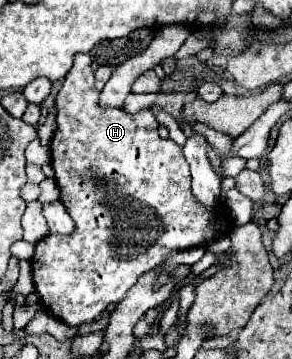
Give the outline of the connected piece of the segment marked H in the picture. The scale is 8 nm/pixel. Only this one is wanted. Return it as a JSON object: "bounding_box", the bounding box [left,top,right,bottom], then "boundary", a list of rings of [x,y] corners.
{"bounding_box":[33,53,233,327],"boundary":[[[79,53],[75,55],[75,63],[71,67],[71,71],[67,73],[61,91],[57,93],[57,129],[55,135],[51,139],[51,167],[55,171],[55,181],[57,187],[61,191],[59,201],[65,205],[67,213],[71,215],[71,219],[75,221],[75,229],[69,235],[47,235],[43,237],[37,245],[35,245],[35,255],[33,255],[33,281],[35,281],[35,291],[39,293],[41,303],[45,305],[47,313],[51,313],[53,317],[61,319],[65,325],[69,327],[79,327],[85,321],[95,321],[111,303],[119,303],[127,291],[137,283],[139,275],[161,265],[167,257],[171,257],[177,251],[185,251],[185,249],[193,249],[193,247],[201,247],[207,243],[213,243],[225,235],[229,235],[231,227],[233,227],[233,217],[227,211],[227,207],[219,201],[213,207],[205,207],[197,201],[197,197],[191,191],[191,173],[189,173],[189,165],[183,157],[183,149],[181,145],[177,145],[171,139],[161,139],[157,135],[157,121],[153,117],[153,113],[149,109],[143,109],[135,115],[123,111],[123,109],[103,109],[99,105],[99,91],[95,89],[95,77],[91,71],[91,57],[87,53]]]}

